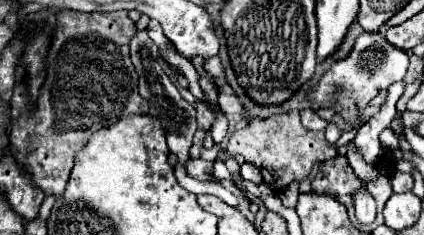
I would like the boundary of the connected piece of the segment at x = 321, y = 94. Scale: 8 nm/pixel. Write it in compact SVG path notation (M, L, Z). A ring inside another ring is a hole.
M362 32L350 54L342 60L332 62L332 66L322 74L322 78L308 92L308 100L334 106L334 108L364 108L380 90L390 88L394 82L402 80L408 72L408 54L390 44L382 32Z

